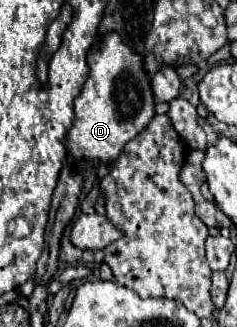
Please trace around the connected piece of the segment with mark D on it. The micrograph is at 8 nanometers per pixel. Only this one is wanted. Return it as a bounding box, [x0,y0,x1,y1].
[64,32,154,162]

